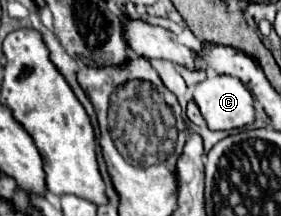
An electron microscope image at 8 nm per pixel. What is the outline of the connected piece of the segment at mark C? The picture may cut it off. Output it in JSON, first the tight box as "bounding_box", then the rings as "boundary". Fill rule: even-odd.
{"bounding_box":[193,74,255,130],"boundary":[[[209,74],[203,82],[199,82],[193,90],[193,100],[199,106],[209,130],[231,130],[231,128],[243,128],[249,126],[255,120],[255,108],[253,108],[253,96],[243,86],[239,78],[225,76],[225,74]]]}

